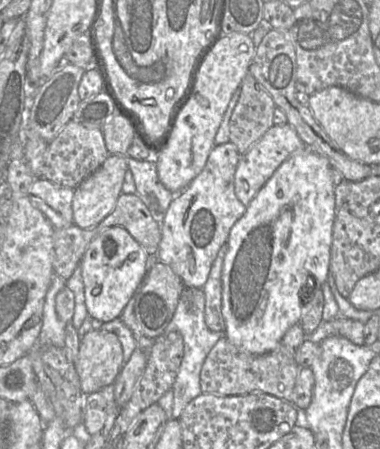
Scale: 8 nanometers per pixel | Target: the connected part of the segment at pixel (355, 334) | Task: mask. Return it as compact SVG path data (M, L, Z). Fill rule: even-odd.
M337 316L329 321L322 321L307 338L320 344L330 336L342 336L356 345L364 345L364 325L361 321Z

